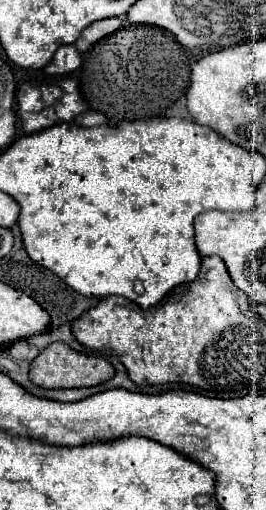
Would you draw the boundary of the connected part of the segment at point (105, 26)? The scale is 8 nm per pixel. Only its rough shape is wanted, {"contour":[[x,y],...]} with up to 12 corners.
{"contour":[[108,17],[88,25],[78,41],[78,51],[124,27],[122,17]]}

